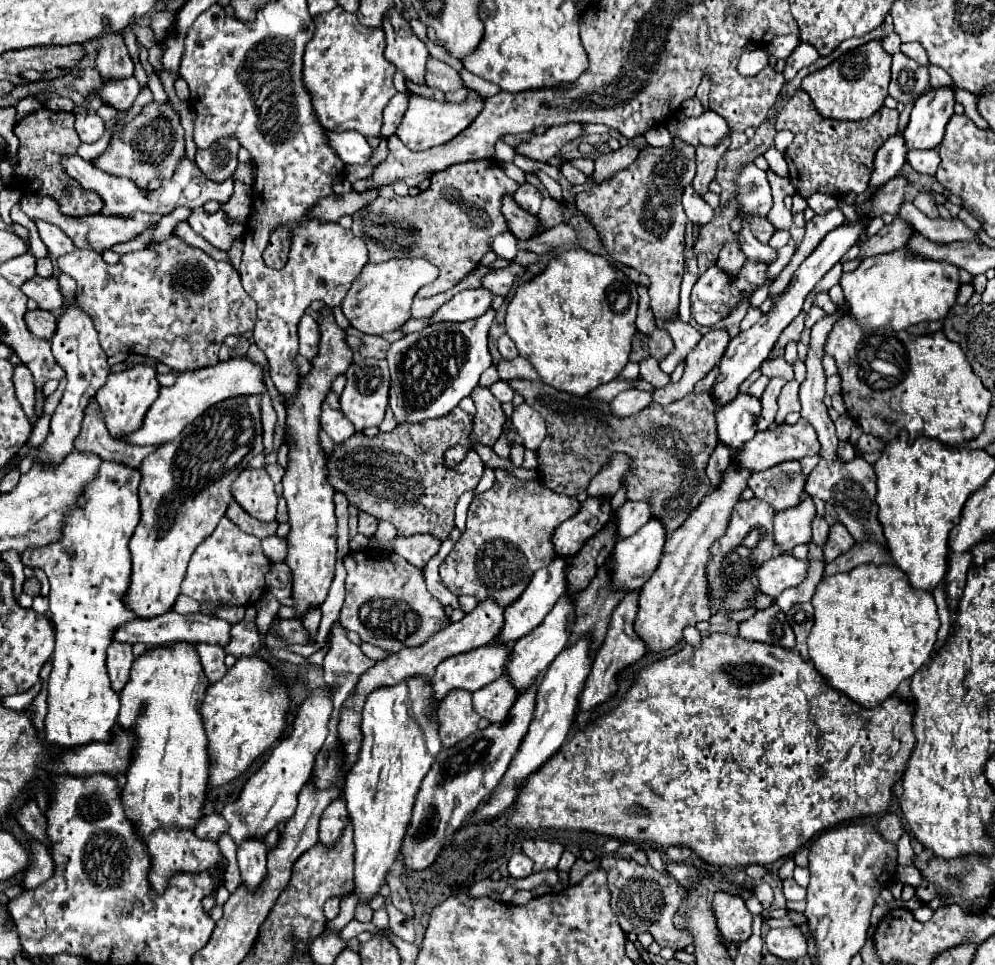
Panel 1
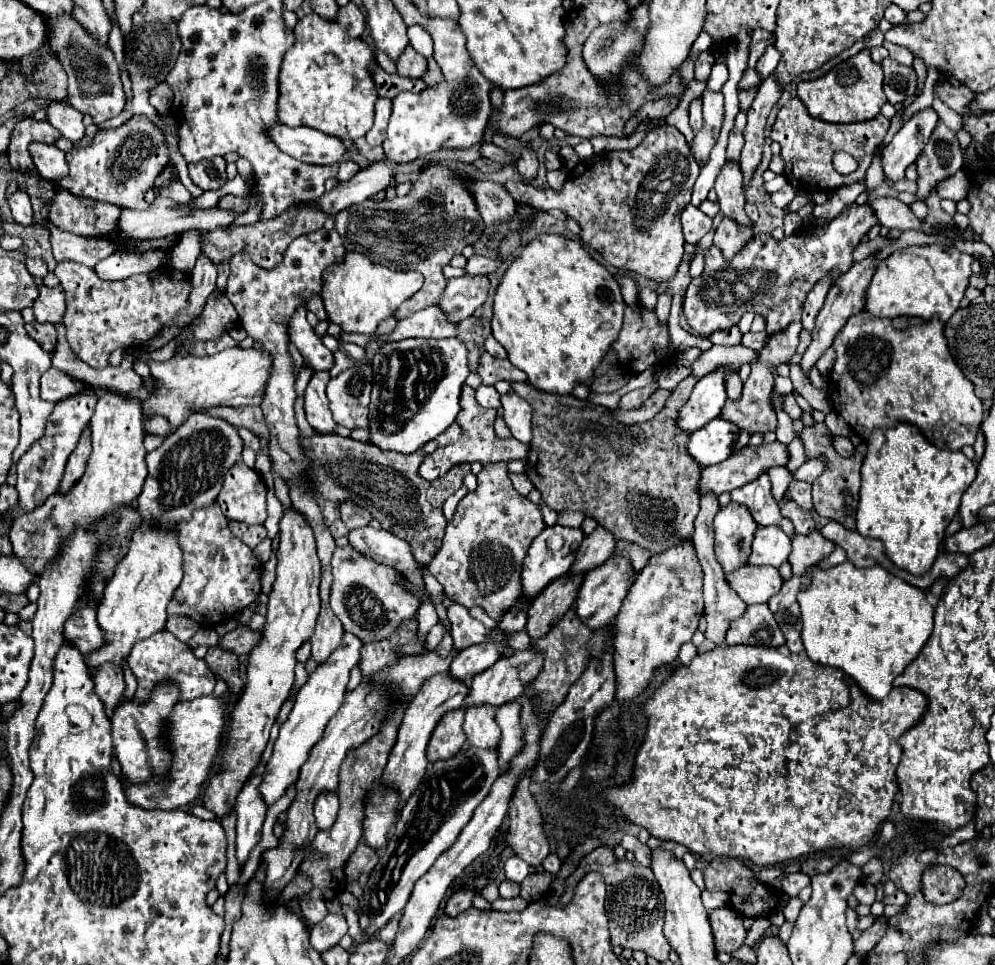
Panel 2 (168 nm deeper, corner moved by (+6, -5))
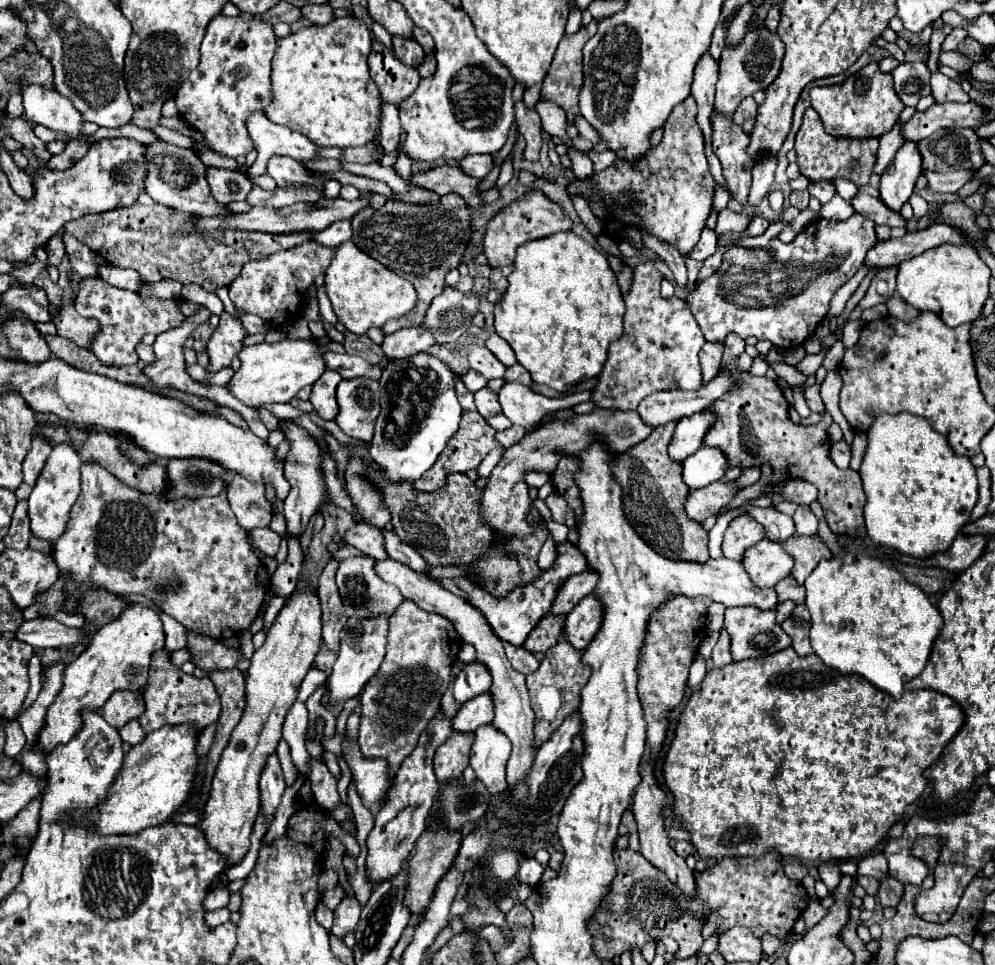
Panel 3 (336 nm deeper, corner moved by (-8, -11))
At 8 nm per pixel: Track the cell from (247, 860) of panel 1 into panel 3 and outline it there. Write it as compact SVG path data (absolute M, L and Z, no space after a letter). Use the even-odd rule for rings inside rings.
M278 754L268 756L266 766L262 770L262 778L260 778L260 792L262 792L262 812L268 820L274 818L274 810L284 794L284 776L282 776L282 768L280 768L280 760Z

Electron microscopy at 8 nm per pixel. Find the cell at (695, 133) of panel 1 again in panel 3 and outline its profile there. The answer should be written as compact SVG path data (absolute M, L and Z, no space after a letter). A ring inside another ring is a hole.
M706 52L702 58L700 58L700 64L696 64L696 70L694 70L694 82L692 82L692 96L698 104L698 124L704 132L704 138L706 138L706 158L710 162L710 168L712 168L712 160L714 160L714 152L712 152L712 128L710 128L710 114L714 110L714 86L718 82L718 64L716 60L712 60L710 52Z

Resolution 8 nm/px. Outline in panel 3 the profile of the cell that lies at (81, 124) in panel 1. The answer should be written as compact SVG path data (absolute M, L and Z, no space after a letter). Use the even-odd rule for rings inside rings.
M28 84L22 88L24 118L32 124L42 124L52 130L64 132L68 136L80 136L82 116L76 112L74 104L60 96L52 88L40 84Z

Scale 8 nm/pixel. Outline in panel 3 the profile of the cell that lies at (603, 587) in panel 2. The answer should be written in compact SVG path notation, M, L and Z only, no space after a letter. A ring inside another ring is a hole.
M588 594L580 604L566 616L564 620L564 638L576 648L584 650L594 634L598 632L602 622L602 604L594 598L594 594Z

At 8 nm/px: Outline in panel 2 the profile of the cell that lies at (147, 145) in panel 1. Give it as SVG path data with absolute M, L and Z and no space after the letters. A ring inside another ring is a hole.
M134 116L116 130L100 130L88 148L76 148L66 154L66 162L70 174L66 178L56 180L58 186L70 190L76 196L96 198L102 202L116 204L120 208L134 208L144 210L146 204L144 194L154 188L162 166L170 162L168 146L164 132L148 122L148 118Z

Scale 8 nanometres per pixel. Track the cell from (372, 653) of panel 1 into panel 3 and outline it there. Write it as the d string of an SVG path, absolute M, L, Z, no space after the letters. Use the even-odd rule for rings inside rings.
M366 522L350 526L344 536L342 542L358 548L360 552L376 558L376 560L384 560L386 552L384 552L384 538L380 534L380 530L376 526L370 526Z

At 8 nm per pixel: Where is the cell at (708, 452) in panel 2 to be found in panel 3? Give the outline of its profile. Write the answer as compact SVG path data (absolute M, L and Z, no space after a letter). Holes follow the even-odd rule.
M702 446L694 456L682 462L682 478L690 490L704 488L724 476L728 468L726 456L718 448Z

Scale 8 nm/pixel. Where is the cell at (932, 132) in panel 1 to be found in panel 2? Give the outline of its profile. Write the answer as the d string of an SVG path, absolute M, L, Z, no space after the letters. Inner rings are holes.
M924 108L916 112L892 138L892 142L884 148L882 164L884 174L890 180L904 178L904 170L916 162L918 154L922 152L922 146L930 140L930 134L934 132L934 126L938 124L938 114L932 108Z

